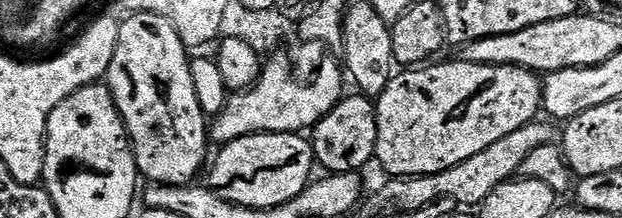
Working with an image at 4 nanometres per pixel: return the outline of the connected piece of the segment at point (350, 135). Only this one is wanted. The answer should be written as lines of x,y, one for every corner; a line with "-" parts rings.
361,95
353,96
343,96
338,106
328,111
328,115
321,117
312,130
315,162
321,168
323,165
326,168
323,170
327,174
358,173
369,161
375,160
378,110
371,98

